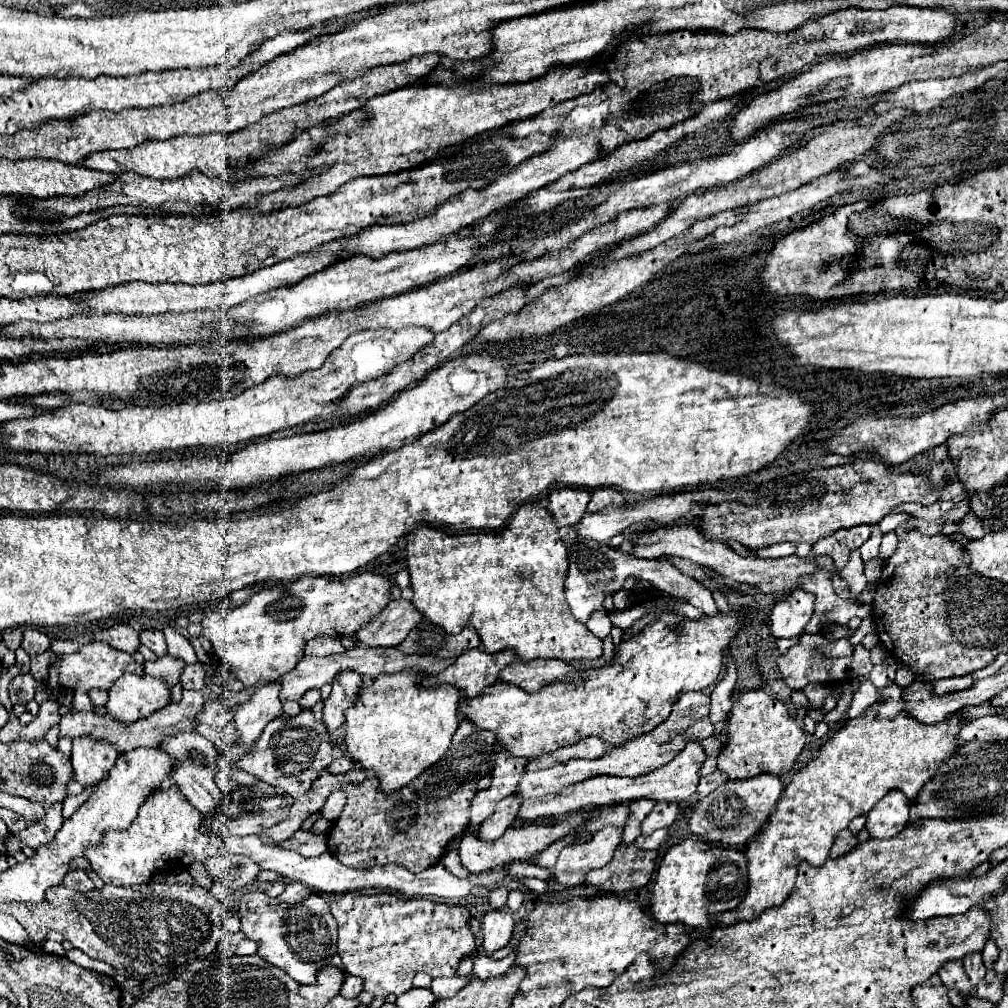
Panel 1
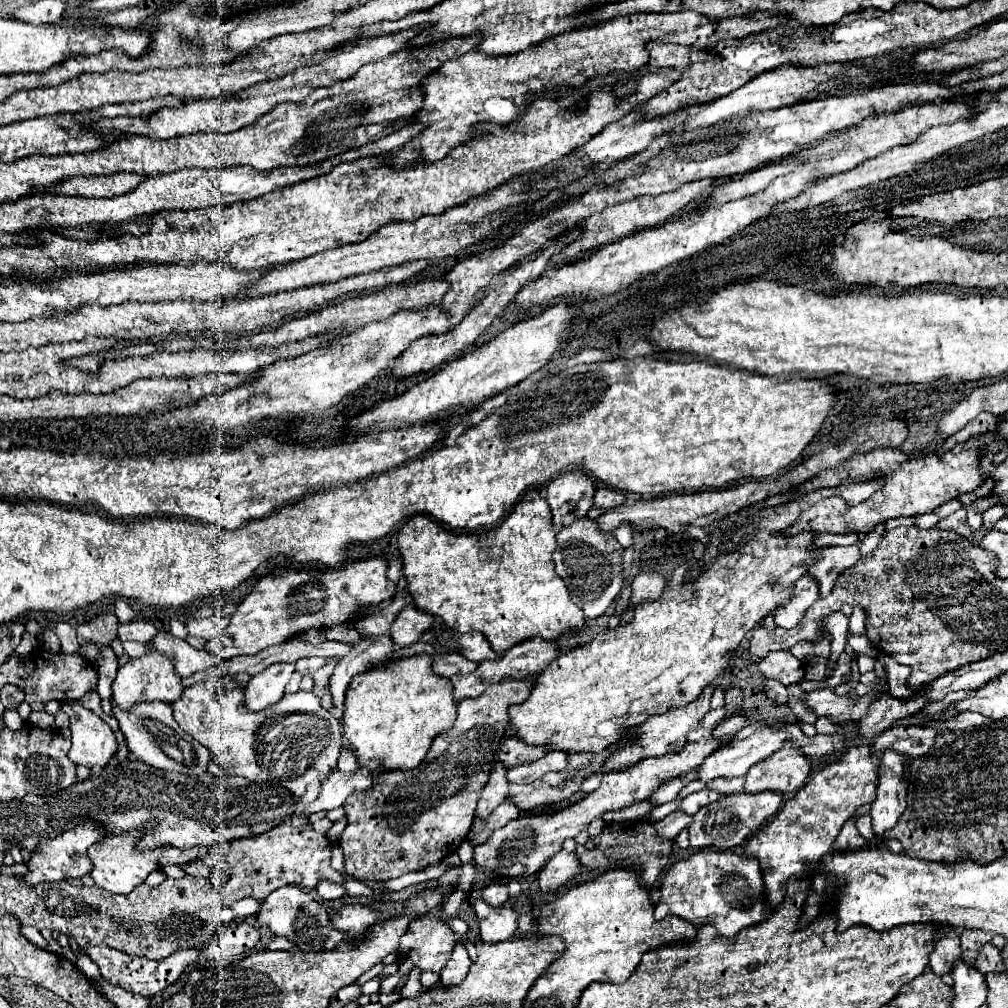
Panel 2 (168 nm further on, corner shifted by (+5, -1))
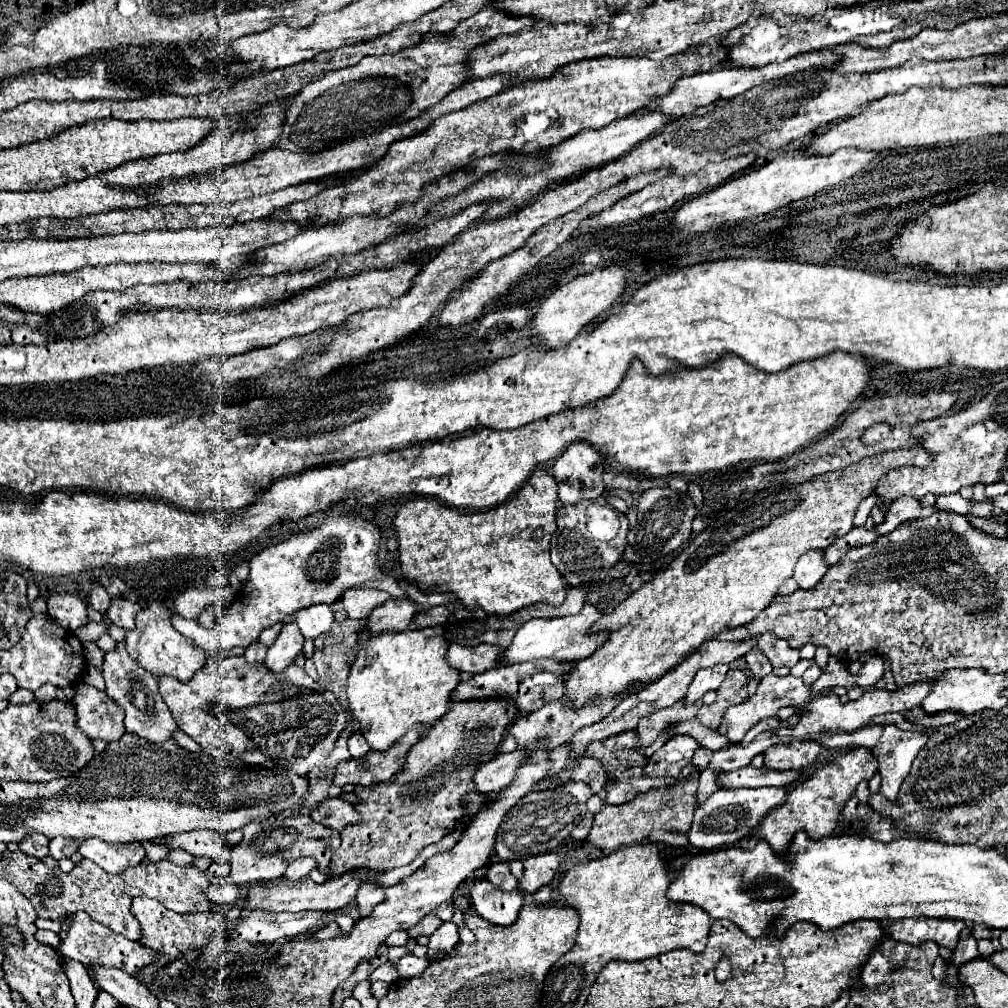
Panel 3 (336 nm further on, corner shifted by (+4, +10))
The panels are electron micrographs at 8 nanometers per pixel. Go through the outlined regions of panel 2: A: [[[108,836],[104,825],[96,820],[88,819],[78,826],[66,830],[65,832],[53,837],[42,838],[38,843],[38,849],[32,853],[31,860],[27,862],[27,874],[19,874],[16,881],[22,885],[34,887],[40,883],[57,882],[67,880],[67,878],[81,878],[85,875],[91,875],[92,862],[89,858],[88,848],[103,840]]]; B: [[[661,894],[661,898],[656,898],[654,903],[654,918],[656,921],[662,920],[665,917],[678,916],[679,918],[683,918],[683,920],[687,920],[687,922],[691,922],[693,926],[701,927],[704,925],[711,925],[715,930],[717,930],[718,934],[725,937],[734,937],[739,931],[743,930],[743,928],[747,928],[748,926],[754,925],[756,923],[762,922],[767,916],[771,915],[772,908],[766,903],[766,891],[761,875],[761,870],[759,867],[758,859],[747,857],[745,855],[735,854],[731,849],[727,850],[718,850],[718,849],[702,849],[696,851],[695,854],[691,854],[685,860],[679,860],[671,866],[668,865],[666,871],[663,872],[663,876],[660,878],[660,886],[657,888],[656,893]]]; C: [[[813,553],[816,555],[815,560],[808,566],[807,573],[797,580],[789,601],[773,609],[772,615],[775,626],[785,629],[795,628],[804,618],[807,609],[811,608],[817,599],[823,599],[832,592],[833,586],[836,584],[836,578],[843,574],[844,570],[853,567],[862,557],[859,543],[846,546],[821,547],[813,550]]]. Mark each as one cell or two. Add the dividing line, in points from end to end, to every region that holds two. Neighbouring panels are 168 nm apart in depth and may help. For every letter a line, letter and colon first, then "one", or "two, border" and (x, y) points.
A: one
B: one
C: two, border (806, 574), (818, 585), (818, 595), (820, 598)

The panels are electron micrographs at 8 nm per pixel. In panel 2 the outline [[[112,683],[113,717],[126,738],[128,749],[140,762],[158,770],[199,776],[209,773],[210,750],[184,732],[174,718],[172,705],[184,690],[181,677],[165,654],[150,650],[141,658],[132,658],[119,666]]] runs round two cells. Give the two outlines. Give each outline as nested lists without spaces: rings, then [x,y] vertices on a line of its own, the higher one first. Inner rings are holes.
[[[150,650],[141,658],[130,659],[127,664],[119,666],[116,675],[117,678],[112,683],[113,697],[110,700],[124,711],[131,710],[139,702],[164,702],[173,705],[184,690],[181,677],[175,672],[169,658],[156,650]]]
[[[139,702],[129,711],[124,711],[113,703],[113,717],[126,738],[128,749],[140,762],[157,767],[158,770],[178,774],[199,776],[209,773],[208,764],[212,762],[210,750],[184,732],[174,718],[172,704],[164,702]]]

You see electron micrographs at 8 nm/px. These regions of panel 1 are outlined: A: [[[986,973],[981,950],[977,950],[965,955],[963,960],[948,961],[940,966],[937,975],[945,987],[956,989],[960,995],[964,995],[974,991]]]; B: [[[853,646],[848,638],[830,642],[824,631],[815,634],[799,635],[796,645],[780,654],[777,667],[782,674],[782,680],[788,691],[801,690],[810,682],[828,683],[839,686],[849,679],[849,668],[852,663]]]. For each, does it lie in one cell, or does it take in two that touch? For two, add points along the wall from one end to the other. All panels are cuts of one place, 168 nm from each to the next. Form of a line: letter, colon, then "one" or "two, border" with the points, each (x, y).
A: two, border (963, 960), (964, 972), (973, 987)
B: one

